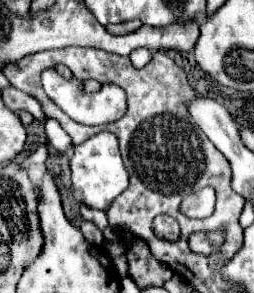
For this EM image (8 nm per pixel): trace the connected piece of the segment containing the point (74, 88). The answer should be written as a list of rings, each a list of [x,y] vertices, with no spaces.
[[[49,68],[42,72],[41,83],[49,98],[53,98],[57,106],[70,118],[83,125],[97,126],[117,122],[127,110],[125,92],[121,88],[117,88],[115,84],[101,84],[101,88],[97,92],[85,92],[83,80],[79,80],[75,76],[63,78],[55,68]]]

